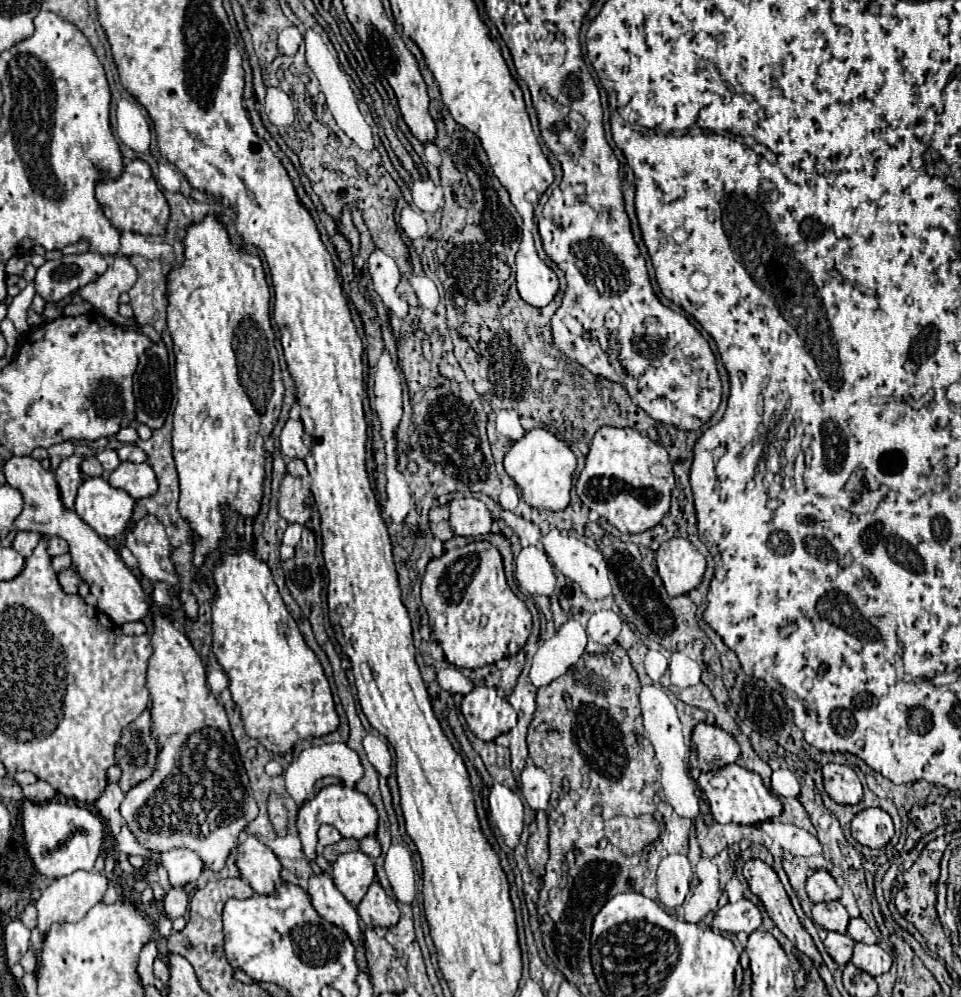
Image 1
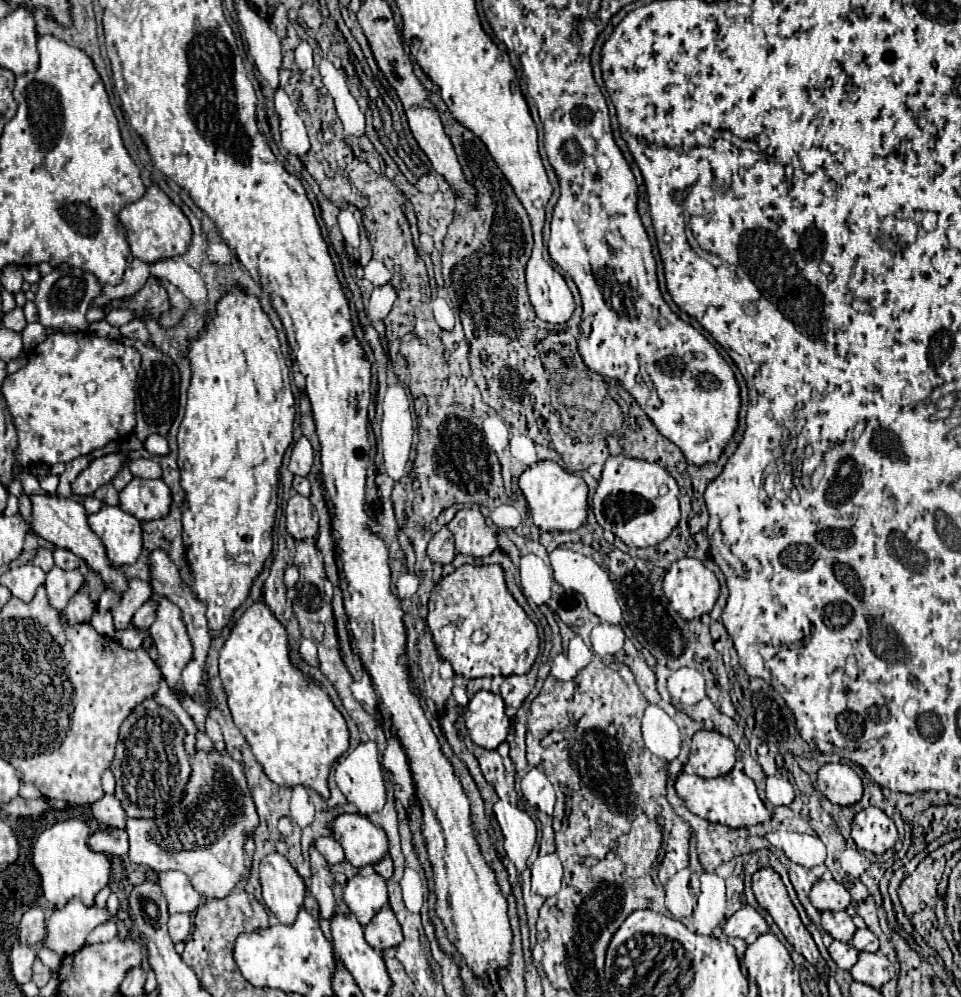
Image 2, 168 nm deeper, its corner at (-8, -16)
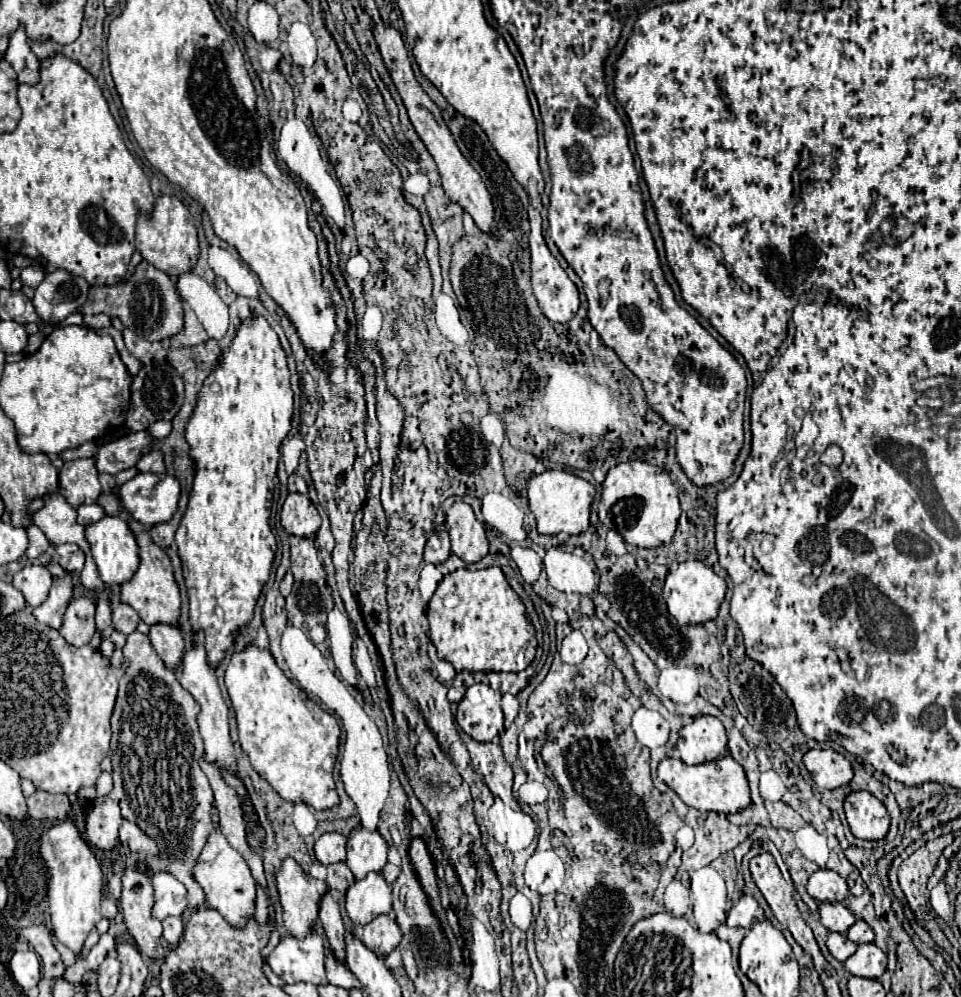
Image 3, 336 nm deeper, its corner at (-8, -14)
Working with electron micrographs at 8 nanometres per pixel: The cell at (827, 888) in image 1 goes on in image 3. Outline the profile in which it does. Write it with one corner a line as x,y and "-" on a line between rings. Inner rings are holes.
817,870
809,876
807,892
817,900
817,902
841,902
849,888
845,878
841,878
833,870

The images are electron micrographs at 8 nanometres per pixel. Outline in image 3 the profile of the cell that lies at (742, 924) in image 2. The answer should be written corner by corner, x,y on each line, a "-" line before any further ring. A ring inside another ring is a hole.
743,894
739,898
739,902
729,910
727,914
727,926
731,928
751,928
755,922
763,920
763,908
759,906
759,902
749,896
749,894

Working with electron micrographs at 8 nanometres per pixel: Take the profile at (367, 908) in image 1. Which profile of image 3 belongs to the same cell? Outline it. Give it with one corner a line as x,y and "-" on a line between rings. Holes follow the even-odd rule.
377,916
373,922
363,926
361,942
379,958
385,958
401,942
401,930
393,918

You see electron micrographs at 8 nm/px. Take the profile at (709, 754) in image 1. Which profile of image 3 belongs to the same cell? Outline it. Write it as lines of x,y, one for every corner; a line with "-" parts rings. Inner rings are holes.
695,716
691,724
679,730
677,754
685,764
703,764
727,754
727,736
719,718

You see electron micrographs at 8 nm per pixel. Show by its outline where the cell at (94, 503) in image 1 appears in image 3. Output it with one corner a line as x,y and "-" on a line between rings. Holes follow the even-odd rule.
105,516
97,524
87,526
85,536
91,546
91,556
99,570
99,578
107,586
121,586
123,582
129,582
133,578
135,570
139,568
139,546
135,542
135,536
133,536
129,524
123,518

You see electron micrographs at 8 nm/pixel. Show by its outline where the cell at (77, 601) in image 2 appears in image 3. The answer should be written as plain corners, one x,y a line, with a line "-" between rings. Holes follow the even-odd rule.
77,598
67,606
63,626
59,630
63,638
73,646
85,646
93,638
95,630
95,604
89,598

